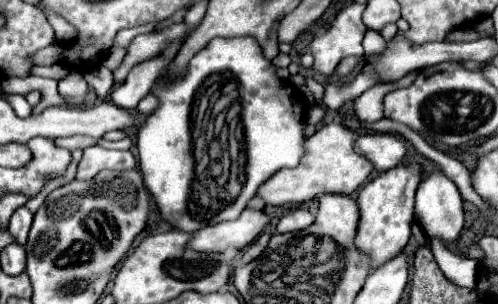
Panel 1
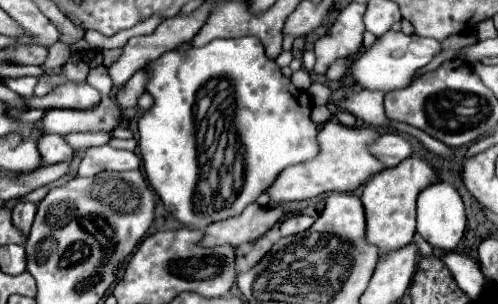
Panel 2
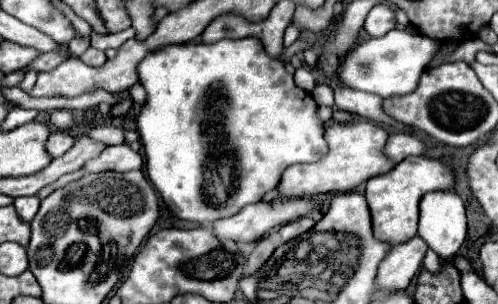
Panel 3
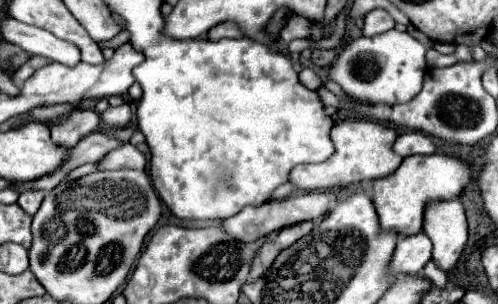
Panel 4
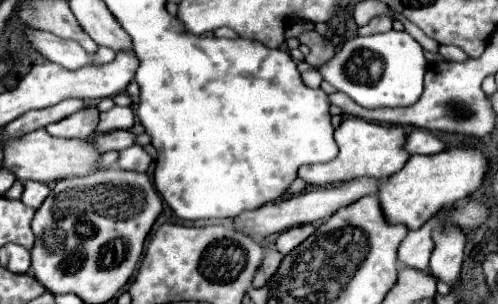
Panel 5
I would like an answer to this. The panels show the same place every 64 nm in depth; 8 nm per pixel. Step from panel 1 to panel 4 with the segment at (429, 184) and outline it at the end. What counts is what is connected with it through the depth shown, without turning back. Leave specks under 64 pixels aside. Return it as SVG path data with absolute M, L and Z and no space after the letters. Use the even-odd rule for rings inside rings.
M460 198L430 200L424 210L422 230L432 240L434 262L450 274L468 240L466 214Z

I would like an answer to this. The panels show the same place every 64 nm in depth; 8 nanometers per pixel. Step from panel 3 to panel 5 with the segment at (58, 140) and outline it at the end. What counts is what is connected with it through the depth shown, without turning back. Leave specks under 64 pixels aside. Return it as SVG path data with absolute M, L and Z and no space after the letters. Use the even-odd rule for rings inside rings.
M84 108L74 112L72 116L46 126L48 134L56 138L90 138L96 132L98 126L98 110L96 108Z

